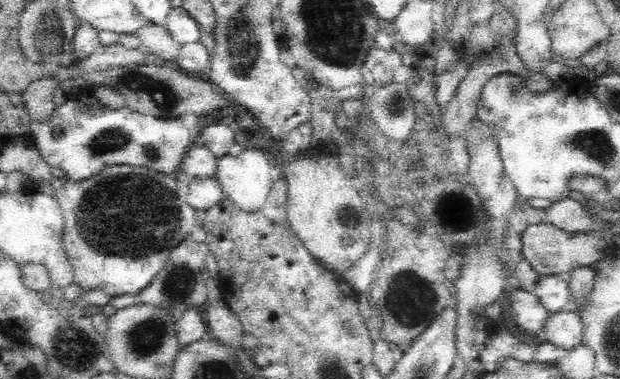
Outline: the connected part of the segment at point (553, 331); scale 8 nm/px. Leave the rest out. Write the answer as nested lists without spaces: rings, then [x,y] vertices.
[[[561,310],[545,320],[543,332],[549,342],[566,351],[582,344],[583,322],[578,312]]]

